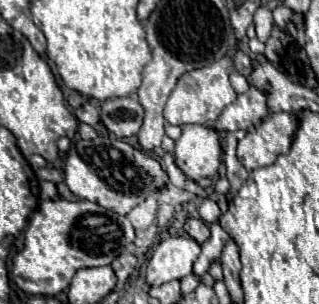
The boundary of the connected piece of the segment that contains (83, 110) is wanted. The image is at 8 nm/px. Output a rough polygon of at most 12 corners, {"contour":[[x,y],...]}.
{"contour":[[84,102],[76,110],[76,118],[96,126],[100,108],[96,102]]}

